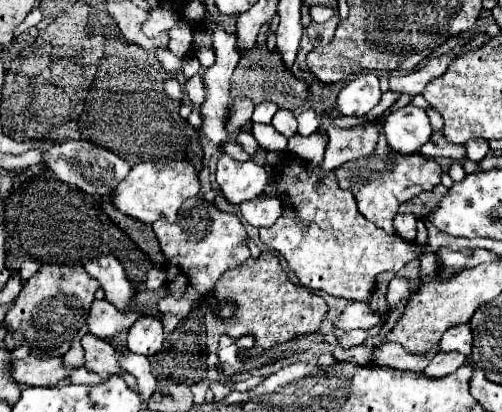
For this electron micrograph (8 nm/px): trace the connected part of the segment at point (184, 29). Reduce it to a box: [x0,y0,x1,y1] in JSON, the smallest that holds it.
[169,20,193,58]

